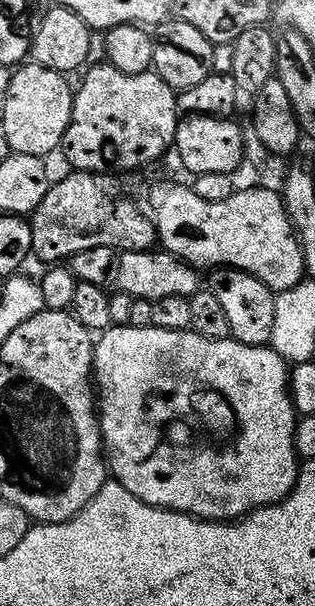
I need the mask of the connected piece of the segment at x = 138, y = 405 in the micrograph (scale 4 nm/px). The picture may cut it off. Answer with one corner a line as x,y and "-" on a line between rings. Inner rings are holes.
133,324
108,327
109,330
104,332
96,344
93,354
91,380
95,391
100,434
103,437
105,456
112,477
122,485
127,486
141,501
180,512
199,510
199,506
203,506
203,502
211,502
211,514
215,514
215,510
243,510
243,506
247,506
247,502
267,502
267,498
279,498
279,494
259,494
259,490
267,490
267,486
275,486
275,482
283,482
283,490
294,490
297,481
295,429
298,426
299,417
296,414
296,399
294,395
291,396
291,386
287,374
288,363
282,360
279,354
268,345
249,346
228,336
214,339
210,343
211,358
201,363
199,370
188,371
181,368
179,363
173,363
168,356
191,360
204,350
205,345
207,345
206,338
188,327
163,329
152,324
146,324
143,328
137,327

